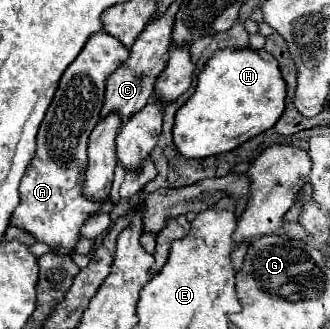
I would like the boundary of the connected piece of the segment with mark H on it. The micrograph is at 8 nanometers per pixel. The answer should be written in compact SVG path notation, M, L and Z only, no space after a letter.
M221 49L199 73L195 93L177 111L173 141L187 159L227 153L247 139L271 129L285 109L285 81L277 59L257 49Z

